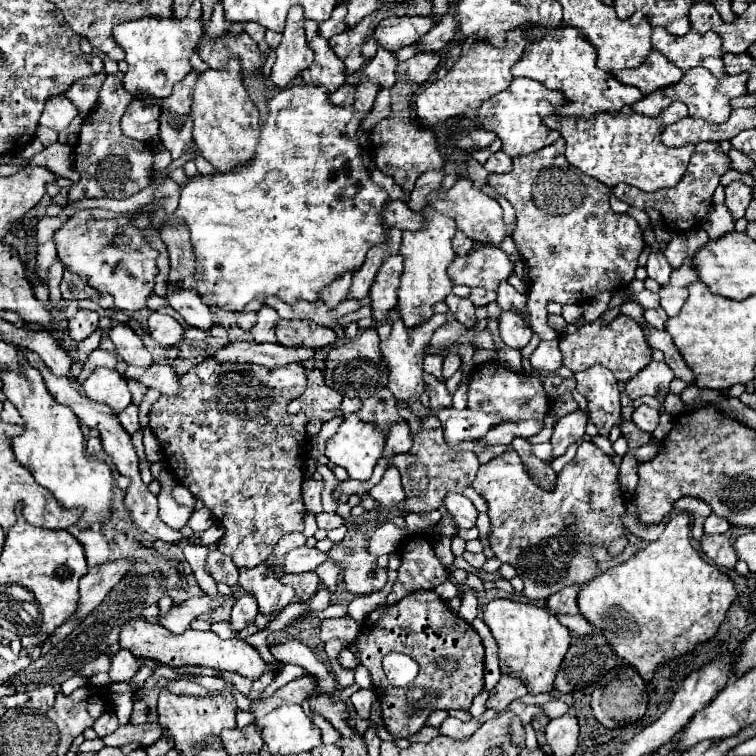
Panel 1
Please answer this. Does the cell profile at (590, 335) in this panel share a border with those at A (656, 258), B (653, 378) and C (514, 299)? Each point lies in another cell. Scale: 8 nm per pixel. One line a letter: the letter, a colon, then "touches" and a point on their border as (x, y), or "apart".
A: apart
B: touches (638, 371)
C: apart

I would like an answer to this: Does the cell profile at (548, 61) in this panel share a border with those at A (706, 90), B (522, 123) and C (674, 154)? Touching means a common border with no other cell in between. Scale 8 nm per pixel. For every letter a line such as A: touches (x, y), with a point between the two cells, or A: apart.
A: touches (637, 100)
B: touches (546, 87)
C: touches (594, 116)

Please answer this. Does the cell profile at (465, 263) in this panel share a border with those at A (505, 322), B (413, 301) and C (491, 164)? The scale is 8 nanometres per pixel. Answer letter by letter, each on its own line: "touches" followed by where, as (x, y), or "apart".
A: apart
B: touches (447, 272)
C: apart

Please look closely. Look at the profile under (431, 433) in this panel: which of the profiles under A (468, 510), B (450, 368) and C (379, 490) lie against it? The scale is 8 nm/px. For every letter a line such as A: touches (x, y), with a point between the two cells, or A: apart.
A: touches (450, 494)
B: apart
C: touches (401, 482)

